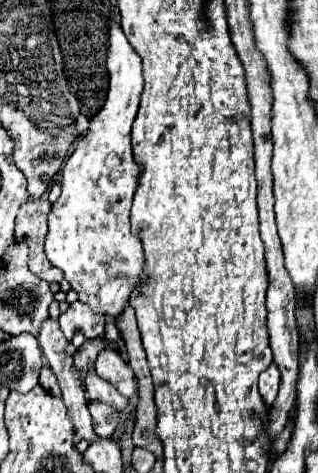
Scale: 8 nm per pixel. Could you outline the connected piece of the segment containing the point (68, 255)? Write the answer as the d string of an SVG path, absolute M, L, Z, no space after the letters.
M109 20L109 46L107 46L107 72L109 72L109 94L105 106L91 118L89 132L79 138L75 152L63 166L61 172L61 196L49 212L49 234L45 240L45 254L53 266L57 266L71 288L79 294L79 300L89 304L95 314L119 318L129 306L129 298L135 292L137 282L145 274L145 256L139 234L131 234L129 210L133 204L135 190L139 186L141 166L133 158L131 148L131 126L139 110L143 92L143 66L139 54L129 44L121 30L121 24Z

